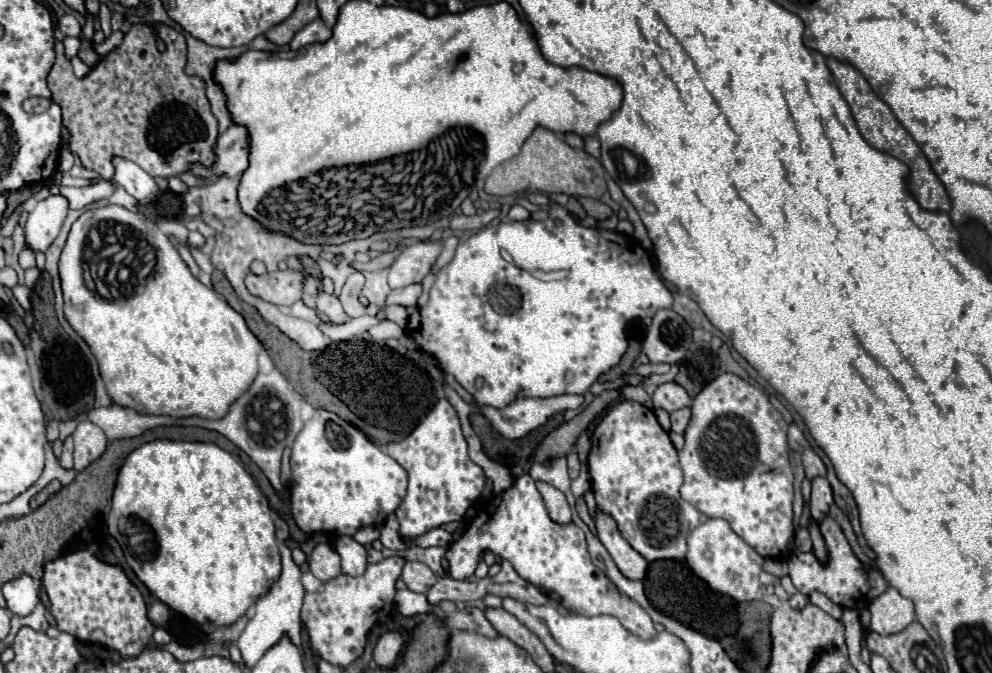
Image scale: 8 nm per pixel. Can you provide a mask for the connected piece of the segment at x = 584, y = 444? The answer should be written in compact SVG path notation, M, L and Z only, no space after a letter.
M582 432L582 434L580 434L580 438L578 438L578 442L576 442L576 452L578 452L580 460L586 462L588 452L590 452L590 438L588 438L588 432Z

